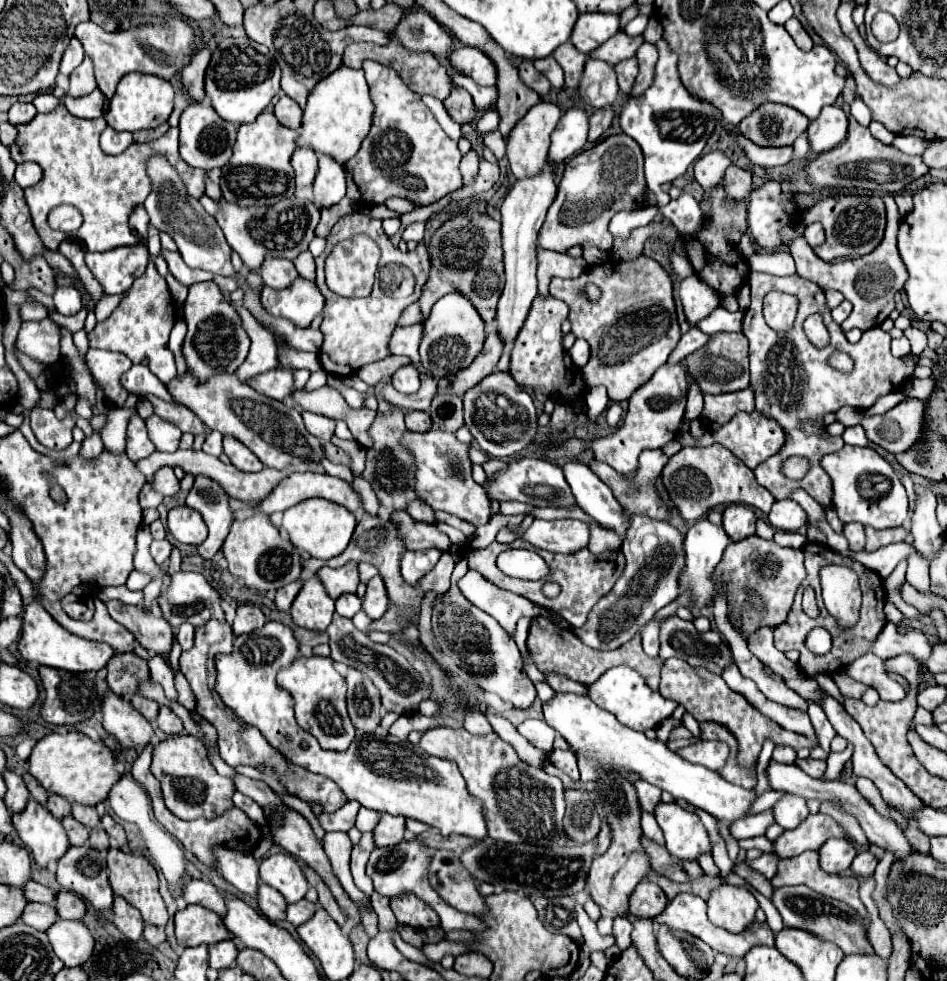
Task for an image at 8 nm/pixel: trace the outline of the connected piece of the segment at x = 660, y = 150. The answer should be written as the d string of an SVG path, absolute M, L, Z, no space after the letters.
M663 39L657 43L657 49L659 53L669 53L669 65L655 67L655 85L651 85L641 97L631 97L625 103L619 115L619 123L621 129L629 137L633 137L643 149L647 187L657 195L659 207L663 207L669 203L669 197L659 187L671 183L673 179L681 177L687 171L687 167L701 155L719 119L713 103L697 99L689 95L687 89L683 89L683 83L675 69L677 57L673 51L669 51Z

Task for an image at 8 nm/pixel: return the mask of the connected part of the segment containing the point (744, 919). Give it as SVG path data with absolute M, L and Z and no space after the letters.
M721 883L711 891L707 899L707 915L711 923L727 929L729 933L741 933L755 921L759 903L747 887L735 887Z

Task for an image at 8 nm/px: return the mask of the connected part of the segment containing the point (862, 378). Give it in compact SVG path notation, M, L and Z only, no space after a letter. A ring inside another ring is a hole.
M751 273L751 305L743 317L743 335L749 339L749 361L751 361L751 387L755 391L755 407L757 411L773 417L785 431L787 441L779 453L769 457L763 465L757 465L755 477L759 485L763 485L775 499L787 499L789 493L795 487L803 487L815 501L821 505L831 503L831 479L827 477L827 471L821 469L821 459L827 453L839 451L843 441L839 437L829 437L823 427L819 425L819 419L825 413L835 413L843 405L851 405L855 409L873 407L879 395L887 395L891 391L901 389L901 385L913 377L913 371L917 367L917 361L913 355L909 357L893 357L889 351L891 337L881 327L871 327L865 331L863 339L857 343L849 343L843 335L843 329L831 319L831 313L825 307L825 295L819 285L813 281L807 281L803 277L789 275L789 277L775 277L767 273ZM769 291L783 291L793 293L799 297L799 313L795 319L795 325L787 333L773 331L761 313L763 297ZM821 313L825 319L825 327L831 335L831 341L827 347L819 349L815 347L805 331L803 321L813 315ZM843 349L849 353L855 361L855 371L845 375L839 371L833 371L827 365L827 357L835 351ZM789 457L805 457L811 467L803 479L789 479L783 473L783 461Z

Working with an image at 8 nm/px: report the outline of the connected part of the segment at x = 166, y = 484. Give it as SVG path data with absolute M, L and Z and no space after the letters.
M161 467L155 475L153 475L153 481L155 485L155 491L161 493L163 497L171 497L179 491L179 479L173 475L173 469L171 467Z

